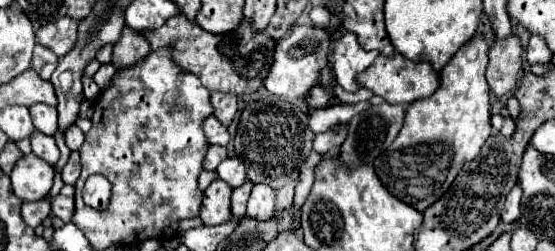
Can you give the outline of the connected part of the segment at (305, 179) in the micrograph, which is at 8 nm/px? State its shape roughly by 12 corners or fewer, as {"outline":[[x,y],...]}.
{"outline":[[311,151],[301,165],[295,207],[301,207],[313,185],[313,169],[323,159]]}

